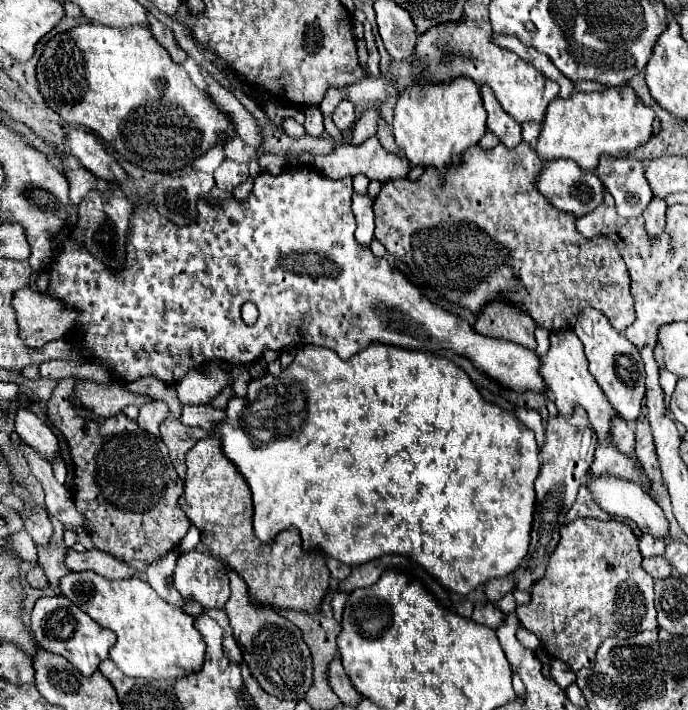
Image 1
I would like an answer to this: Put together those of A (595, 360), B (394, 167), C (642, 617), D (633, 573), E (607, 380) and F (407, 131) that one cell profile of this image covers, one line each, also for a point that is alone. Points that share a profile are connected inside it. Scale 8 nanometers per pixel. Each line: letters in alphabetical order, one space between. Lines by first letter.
A E
B
C D
F

